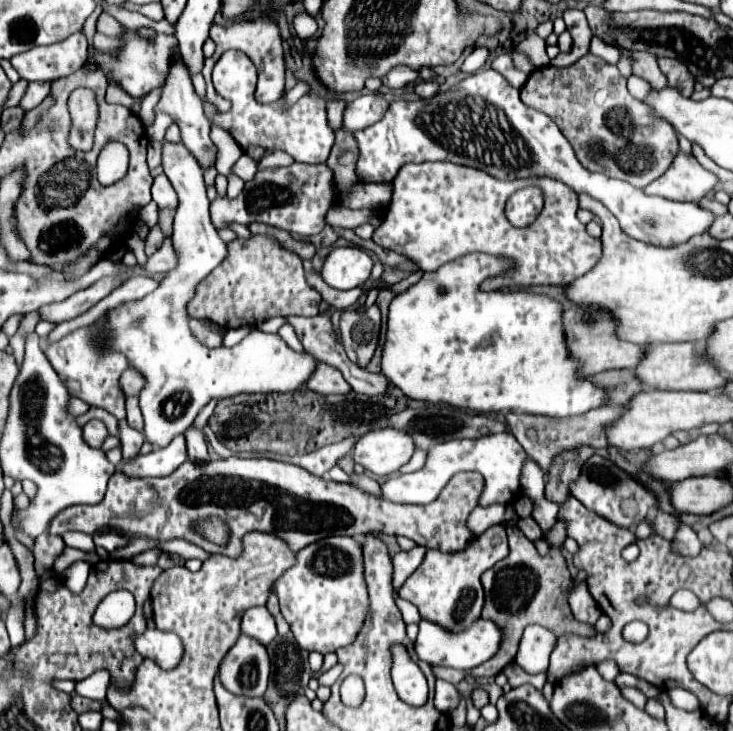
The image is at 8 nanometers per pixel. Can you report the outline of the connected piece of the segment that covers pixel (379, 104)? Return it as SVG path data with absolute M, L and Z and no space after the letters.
M379 93L361 95L355 101L351 101L343 115L343 125L349 131L363 131L365 127L371 127L387 113L387 99Z

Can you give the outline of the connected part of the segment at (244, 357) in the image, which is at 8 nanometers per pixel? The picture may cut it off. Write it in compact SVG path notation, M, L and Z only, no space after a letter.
M165 141L163 171L179 195L173 223L173 241L179 263L167 273L159 289L141 301L123 303L107 313L115 335L115 343L111 345L115 345L115 351L125 353L131 367L141 371L147 379L139 395L139 405L145 419L143 433L153 447L165 447L175 435L185 433L197 413L211 399L225 399L239 393L289 393L301 387L315 369L315 357L309 353L295 353L277 335L259 329L251 329L241 343L229 349L207 349L191 335L185 305L191 301L195 285L223 263L227 257L227 243L211 227L203 171L183 143Z

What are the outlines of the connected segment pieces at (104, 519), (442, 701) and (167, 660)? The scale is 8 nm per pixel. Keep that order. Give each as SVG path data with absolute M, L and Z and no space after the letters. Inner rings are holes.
M229 457L201 465L185 461L171 475L155 479L135 479L117 471L109 479L107 495L101 503L67 507L51 521L49 533L63 535L65 531L95 533L101 529L117 529L153 539L179 537L207 553L225 553L229 557L241 553L241 537L249 531L275 533L285 539L293 551L329 535L361 537L365 533L387 533L403 535L427 549L455 553L479 537L467 527L467 517L479 505L483 487L484 479L479 473L459 473L433 503L401 505L369 495L351 483L325 481L297 465L273 459ZM221 511L225 511L225 525L229 529L227 545L211 543L195 529L195 523L203 517L221 517Z
M437 679L437 685L435 685L435 707L441 711L441 713L451 713L457 703L459 703L459 695L457 695L457 689L447 683L447 681L441 681Z
M147 629L143 635L139 635L135 639L135 649L163 669L177 667L183 657L181 637L175 633L163 633L159 629Z

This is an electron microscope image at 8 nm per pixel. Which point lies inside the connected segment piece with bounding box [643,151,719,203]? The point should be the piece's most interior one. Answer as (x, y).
(685, 180)

